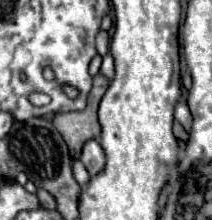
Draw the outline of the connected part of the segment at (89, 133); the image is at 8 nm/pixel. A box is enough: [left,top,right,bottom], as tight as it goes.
[54,74,108,160]

